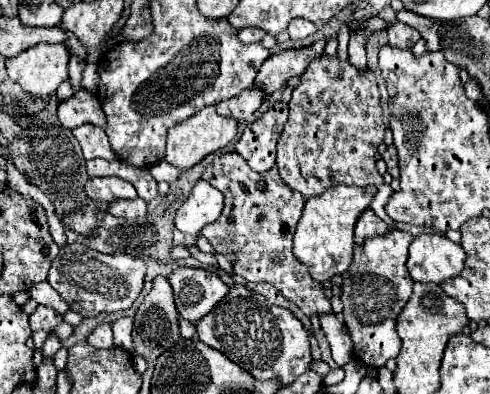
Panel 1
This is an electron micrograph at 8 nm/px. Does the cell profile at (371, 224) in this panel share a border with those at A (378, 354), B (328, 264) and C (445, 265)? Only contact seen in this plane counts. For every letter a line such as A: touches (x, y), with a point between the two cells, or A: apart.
A: touches (371, 237)
B: touches (355, 225)
C: apart

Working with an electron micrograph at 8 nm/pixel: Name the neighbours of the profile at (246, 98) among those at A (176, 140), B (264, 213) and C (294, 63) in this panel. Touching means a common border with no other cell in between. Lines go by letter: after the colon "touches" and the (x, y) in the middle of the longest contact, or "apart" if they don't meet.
A: touches (224, 116)
B: apart
C: touches (260, 91)

